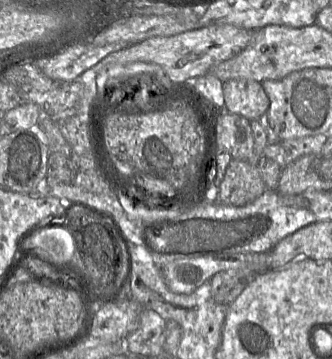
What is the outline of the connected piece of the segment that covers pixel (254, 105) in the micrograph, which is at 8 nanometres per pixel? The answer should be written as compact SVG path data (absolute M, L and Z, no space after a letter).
M252 79L223 82L223 94L226 110L250 121L261 119L270 105L262 84Z

